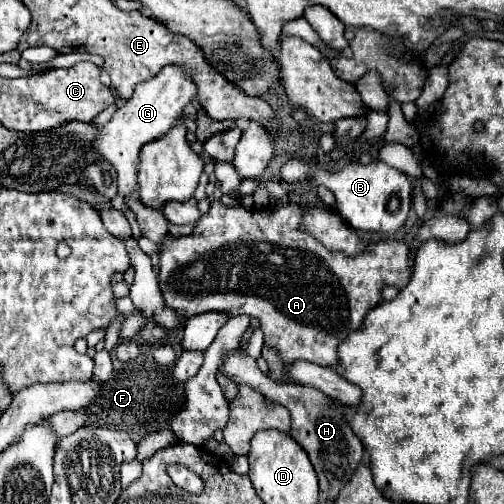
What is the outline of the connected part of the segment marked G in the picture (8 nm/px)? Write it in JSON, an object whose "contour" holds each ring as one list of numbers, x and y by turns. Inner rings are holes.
{"contour":[[166,65,154,79,140,83,134,89,134,95,124,103,124,107,120,107,114,113,112,121,108,121,100,129,94,141,94,149,102,161,110,161,112,167,116,169,120,195,130,195,136,189,136,169,138,169,140,147,148,141,162,137,170,127,174,127,184,107,194,101,196,93,198,93,198,87,194,87,194,79,190,79,190,73,186,69,176,65]]}

